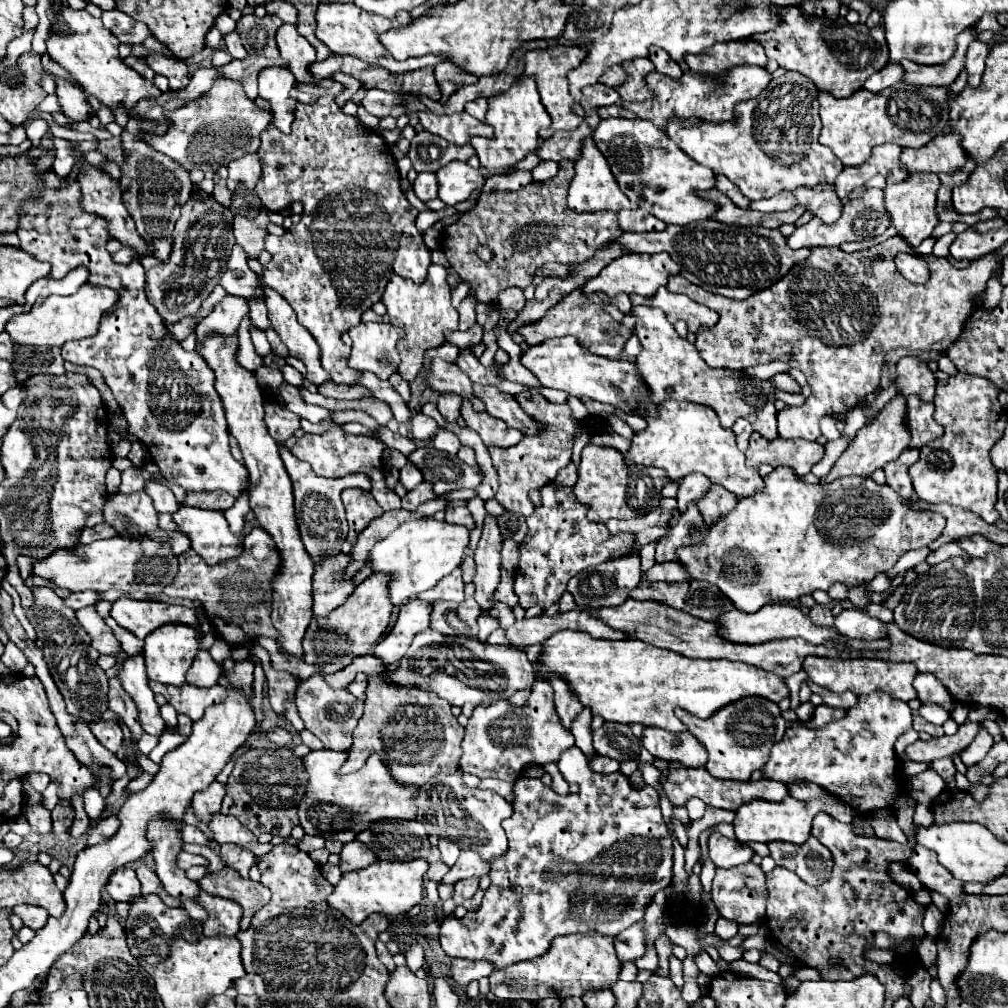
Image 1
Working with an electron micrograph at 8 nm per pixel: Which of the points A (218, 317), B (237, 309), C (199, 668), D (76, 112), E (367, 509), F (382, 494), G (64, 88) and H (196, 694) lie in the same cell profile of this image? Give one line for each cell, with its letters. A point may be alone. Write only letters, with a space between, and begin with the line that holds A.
A B
C
D G
E
F
H

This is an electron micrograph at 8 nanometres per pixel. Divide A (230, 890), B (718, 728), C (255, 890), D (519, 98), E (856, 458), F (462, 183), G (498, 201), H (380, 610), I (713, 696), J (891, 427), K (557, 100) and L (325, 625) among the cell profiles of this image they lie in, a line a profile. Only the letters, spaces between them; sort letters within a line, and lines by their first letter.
A C
B
D
E J
F
G
H L
I
K

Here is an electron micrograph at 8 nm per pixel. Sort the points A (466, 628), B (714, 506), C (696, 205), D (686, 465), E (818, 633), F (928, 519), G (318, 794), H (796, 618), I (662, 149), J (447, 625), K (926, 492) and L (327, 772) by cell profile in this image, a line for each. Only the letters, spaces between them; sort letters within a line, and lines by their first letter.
A J
B
C I
D
E H
F
G L
K

